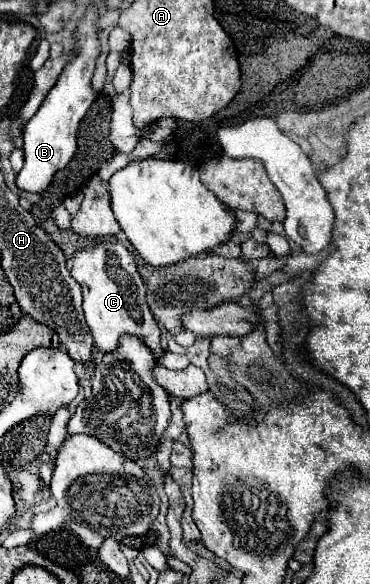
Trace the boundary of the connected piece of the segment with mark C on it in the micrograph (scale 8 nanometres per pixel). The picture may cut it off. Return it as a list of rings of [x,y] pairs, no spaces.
[[[112,237],[78,249],[72,257],[70,273],[82,285],[82,309],[86,315],[86,323],[94,335],[94,343],[100,351],[108,353],[116,349],[120,333],[132,333],[144,339],[154,357],[162,353],[158,339],[160,331],[146,303],[146,285],[136,271],[134,255],[124,245],[120,245]]]

